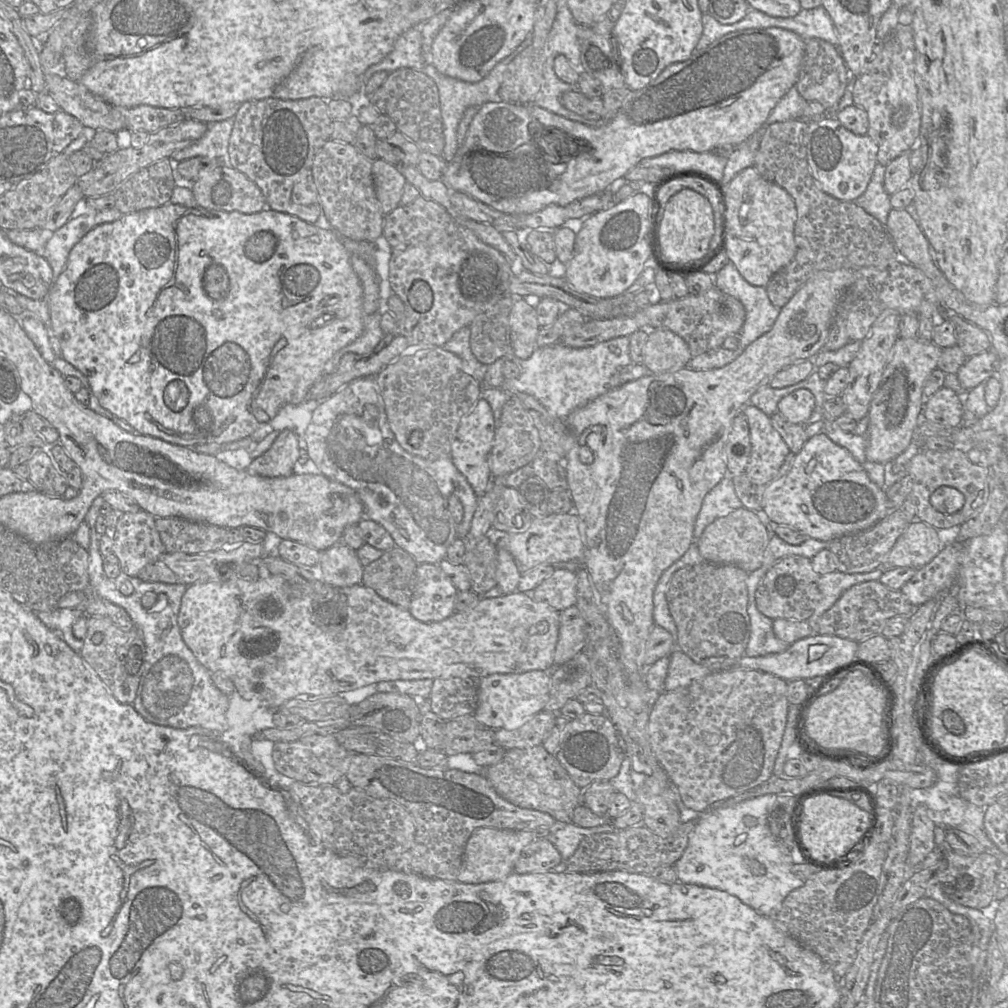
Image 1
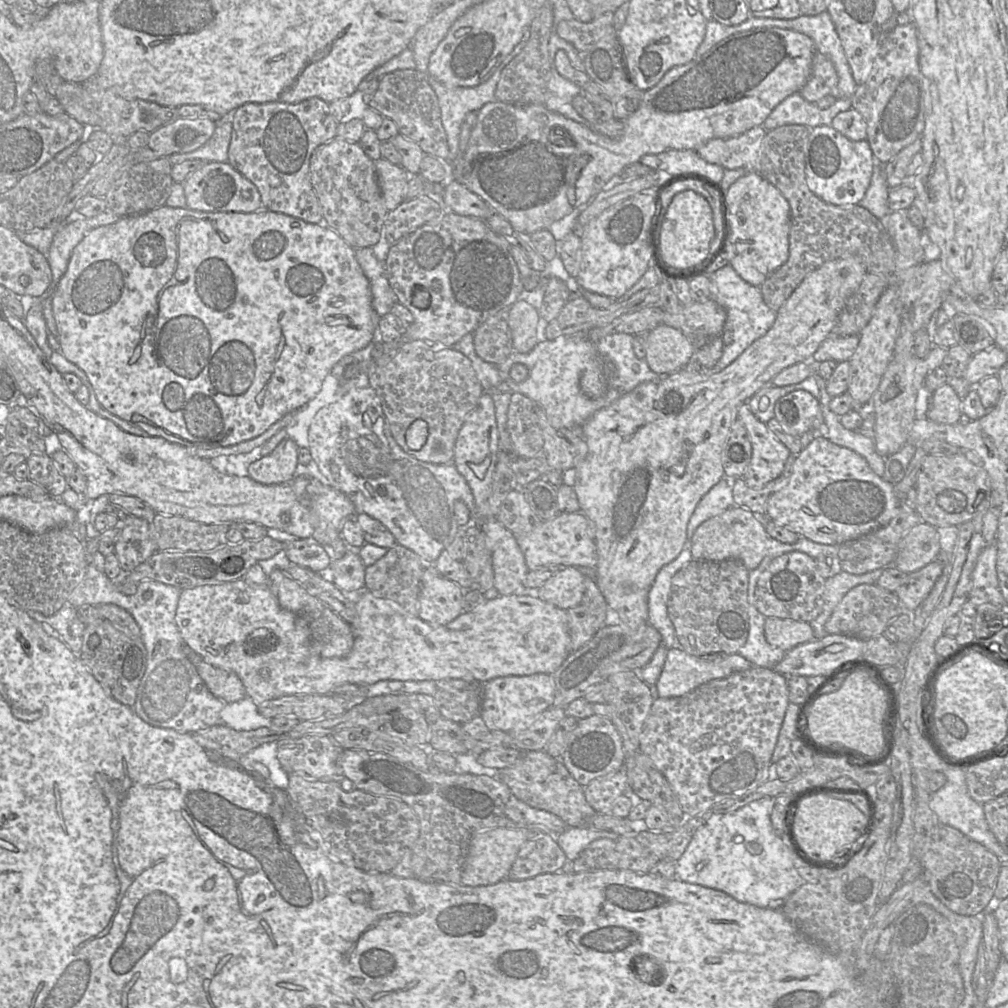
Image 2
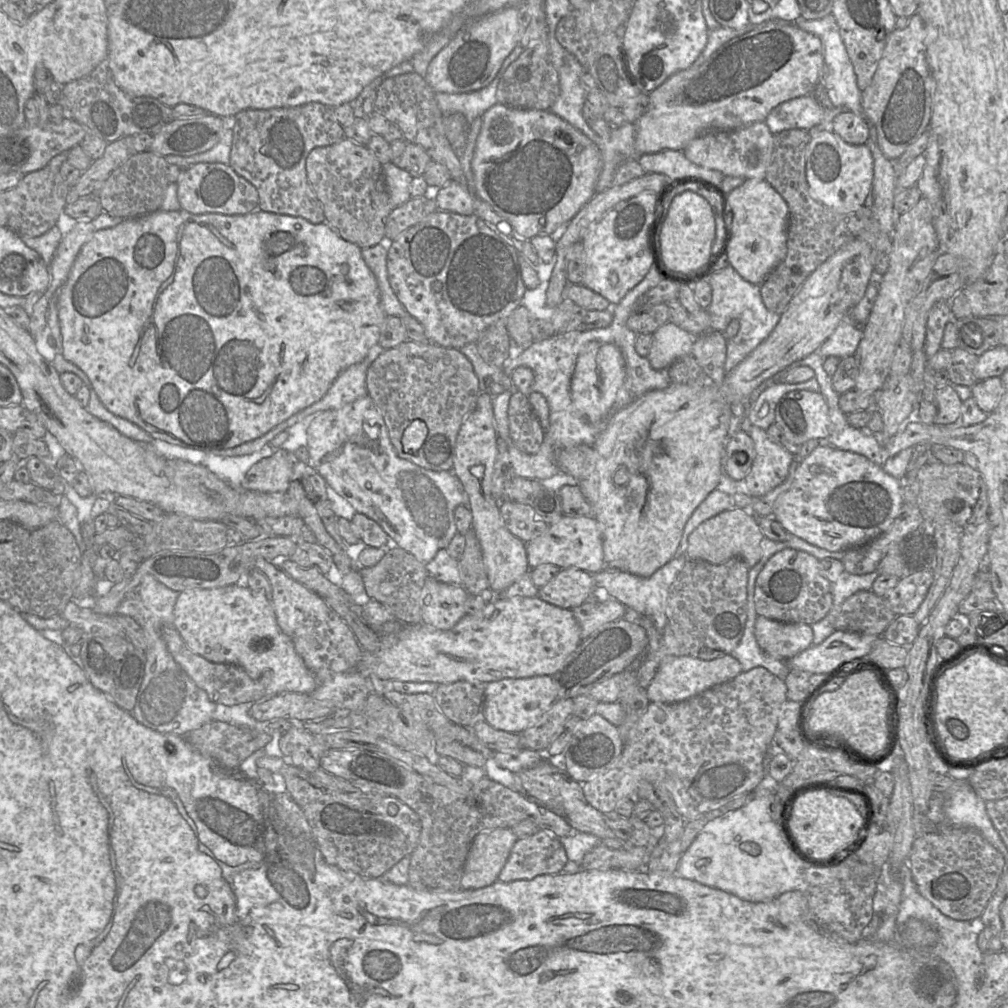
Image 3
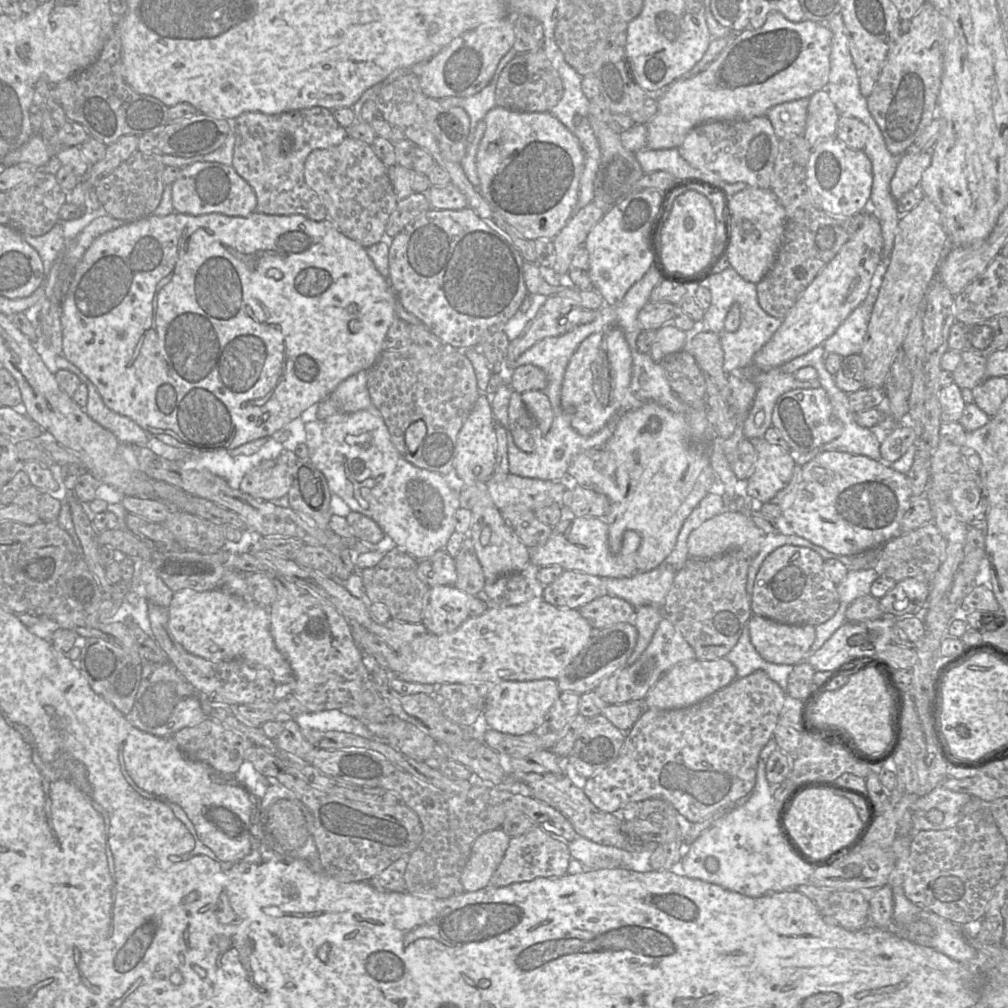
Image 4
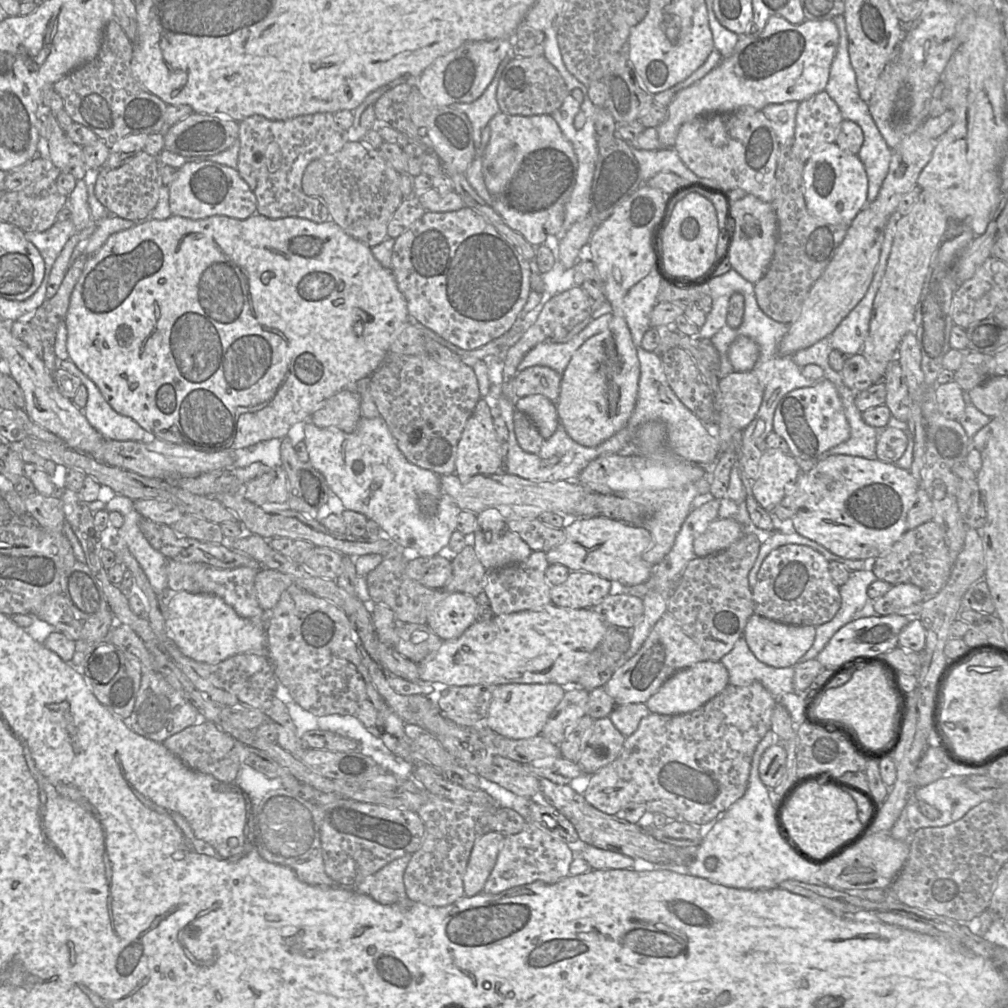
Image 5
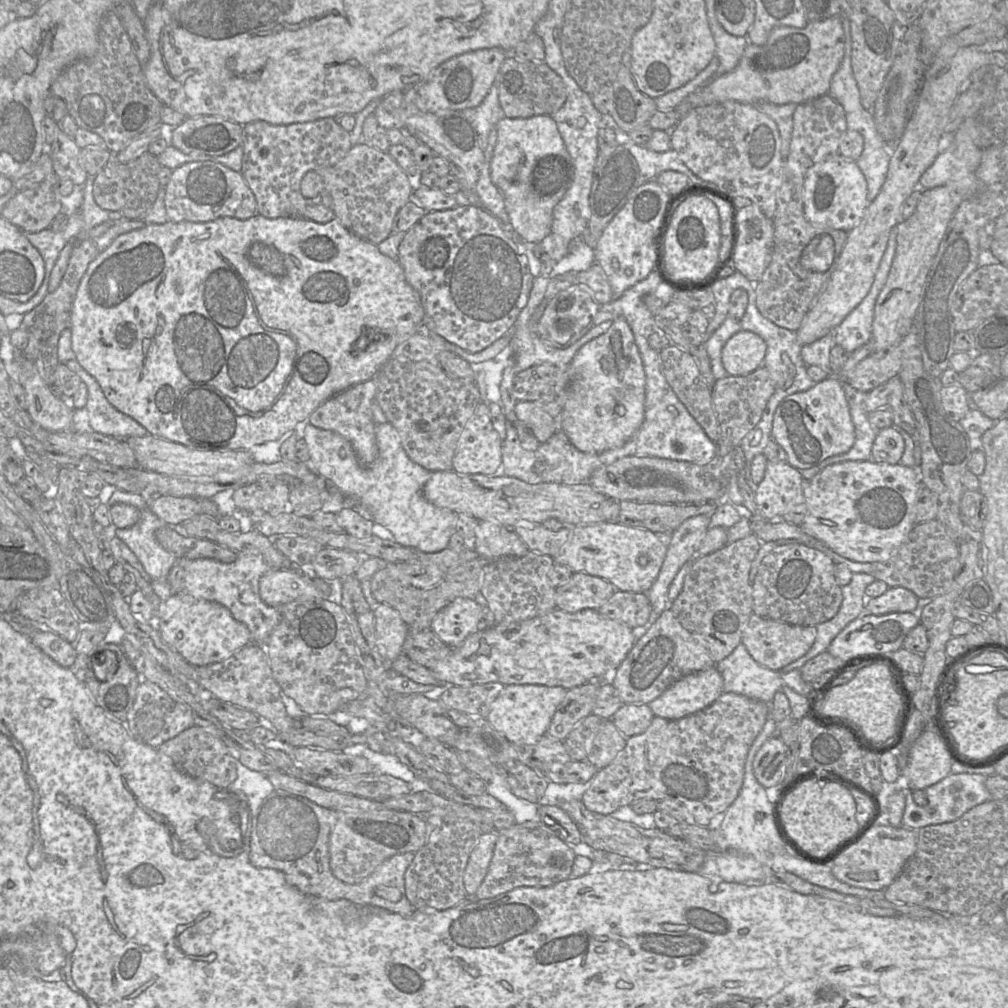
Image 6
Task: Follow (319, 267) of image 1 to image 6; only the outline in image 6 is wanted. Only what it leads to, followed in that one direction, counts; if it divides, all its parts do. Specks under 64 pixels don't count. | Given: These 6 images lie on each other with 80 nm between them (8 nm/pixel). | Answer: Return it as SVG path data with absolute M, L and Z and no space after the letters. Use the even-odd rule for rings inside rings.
M257 214L247 220L223 217L210 222L179 222L167 221L164 224L148 224L144 228L130 231L118 236L108 248L100 252L84 274L73 303L70 330L72 334L72 350L75 359L99 383L105 397L117 410L127 414L147 429L148 434L164 438L195 448L197 450L232 451L248 450L258 444L280 439L286 432L292 431L296 424L308 420L310 414L322 403L346 389L372 379L383 365L392 358L395 348L409 338L422 324L424 310L419 294L407 282L404 270L398 260L383 255L377 245L359 238L347 230L336 218L328 223L317 223L303 218L267 218ZM366 330L376 330L385 335L385 340L371 341L366 349L358 350L357 341Z

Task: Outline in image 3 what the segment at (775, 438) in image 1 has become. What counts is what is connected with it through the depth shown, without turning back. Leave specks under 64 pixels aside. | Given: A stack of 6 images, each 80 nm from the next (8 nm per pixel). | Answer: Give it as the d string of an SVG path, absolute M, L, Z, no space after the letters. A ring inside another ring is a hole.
M745 401L734 403L731 407L731 411L732 417L730 420L729 435L735 430L742 429L751 437L755 448L755 459L752 463L752 467L744 481L739 483L739 485L752 497L763 496L786 480L789 474L789 467L793 463L795 457L785 448L771 440L766 430L749 423L748 418L745 416Z

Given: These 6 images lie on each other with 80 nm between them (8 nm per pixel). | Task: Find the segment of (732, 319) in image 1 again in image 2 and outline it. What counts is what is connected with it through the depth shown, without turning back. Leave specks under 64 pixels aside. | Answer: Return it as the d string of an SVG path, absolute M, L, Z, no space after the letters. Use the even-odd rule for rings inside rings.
M709 299L683 306L677 314L664 311L662 324L680 330L696 350L721 336L725 320L725 310L714 299Z

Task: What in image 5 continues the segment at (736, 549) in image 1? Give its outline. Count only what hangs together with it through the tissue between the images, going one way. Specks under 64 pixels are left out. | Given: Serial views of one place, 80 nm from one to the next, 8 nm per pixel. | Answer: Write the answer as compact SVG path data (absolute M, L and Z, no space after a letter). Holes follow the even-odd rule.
M717 518L694 540L694 554L696 557L706 557L721 552L743 535L740 524L734 518Z

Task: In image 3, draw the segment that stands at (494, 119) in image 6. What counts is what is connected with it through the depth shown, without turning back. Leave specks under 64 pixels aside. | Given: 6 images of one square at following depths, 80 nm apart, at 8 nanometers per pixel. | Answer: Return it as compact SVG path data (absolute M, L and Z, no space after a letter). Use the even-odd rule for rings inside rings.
M500 69L495 78L485 87L466 93L435 92L435 100L443 116L462 113L468 123L468 129L476 117L481 117L485 111L497 102L496 90L503 76Z

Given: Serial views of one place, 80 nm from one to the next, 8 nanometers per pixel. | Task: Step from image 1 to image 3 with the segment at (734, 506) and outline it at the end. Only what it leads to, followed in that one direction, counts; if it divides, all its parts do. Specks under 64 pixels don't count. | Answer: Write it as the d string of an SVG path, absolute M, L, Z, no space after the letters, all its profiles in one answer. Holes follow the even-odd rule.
M719 489L713 490L695 509L685 524L682 538L675 557L686 556L688 537L701 523L732 508L732 497L728 492Z

